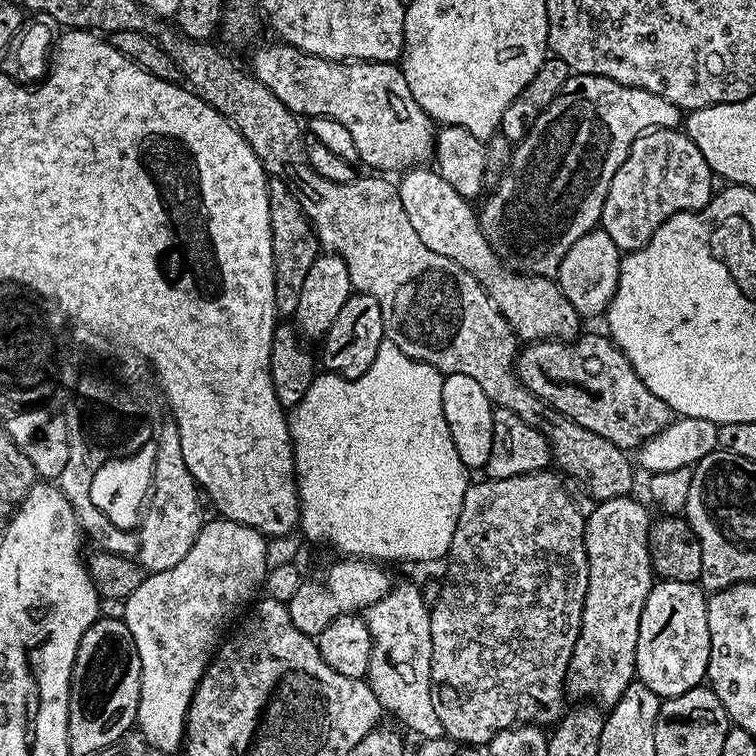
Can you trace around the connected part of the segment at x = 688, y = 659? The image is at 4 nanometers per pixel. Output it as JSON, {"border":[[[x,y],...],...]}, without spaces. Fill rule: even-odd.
{"border":[[[673,580],[653,583],[638,622],[636,680],[650,686],[661,698],[686,694],[686,690],[705,683],[709,662],[710,626],[704,589],[699,583]]]}

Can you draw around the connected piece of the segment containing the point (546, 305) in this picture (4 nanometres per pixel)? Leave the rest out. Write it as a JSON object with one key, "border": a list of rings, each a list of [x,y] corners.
{"border":[[[428,166],[409,168],[400,178],[398,187],[402,206],[406,210],[406,214],[409,215],[418,238],[422,238],[422,242],[428,249],[434,250],[434,254],[442,254],[446,258],[458,262],[458,266],[462,266],[462,270],[470,273],[485,292],[492,297],[496,309],[501,312],[504,321],[510,325],[521,341],[563,340],[571,342],[581,335],[582,318],[578,314],[578,310],[574,310],[574,306],[570,306],[570,298],[566,298],[566,294],[562,294],[560,285],[555,279],[547,276],[529,276],[523,272],[513,272],[502,266],[500,257],[496,255],[486,234],[480,229],[480,217],[477,209],[475,207],[472,209],[468,205],[471,204],[469,197],[458,194],[458,190],[454,190],[454,186],[450,186],[450,182],[441,178],[439,171]]]}

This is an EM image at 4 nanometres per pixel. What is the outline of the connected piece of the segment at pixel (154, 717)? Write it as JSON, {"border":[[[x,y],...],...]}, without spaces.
{"border":[[[215,519],[209,524],[207,521],[201,527],[194,546],[190,546],[182,562],[178,562],[173,568],[145,575],[138,590],[134,590],[134,594],[130,594],[122,604],[124,608],[122,619],[135,640],[135,648],[142,664],[135,725],[143,735],[140,735],[143,741],[152,750],[154,748],[160,752],[174,752],[183,747],[189,706],[219,645],[220,626],[226,625],[231,620],[235,612],[255,594],[256,588],[258,592],[270,567],[269,541],[263,532],[233,520]]]}

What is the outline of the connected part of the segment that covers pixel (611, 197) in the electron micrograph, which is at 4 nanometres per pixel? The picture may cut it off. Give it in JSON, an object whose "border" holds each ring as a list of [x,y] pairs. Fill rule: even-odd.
{"border":[[[657,128],[651,132],[645,132],[632,143],[626,154],[626,162],[618,166],[614,178],[610,182],[610,190],[604,196],[604,205],[600,215],[599,227],[610,234],[614,246],[620,248],[621,253],[627,254],[646,246],[658,230],[662,222],[666,222],[674,214],[679,212],[699,212],[700,209],[712,201],[714,195],[714,173],[712,167],[702,158],[702,150],[692,139],[688,137],[687,131],[675,128]]]}

